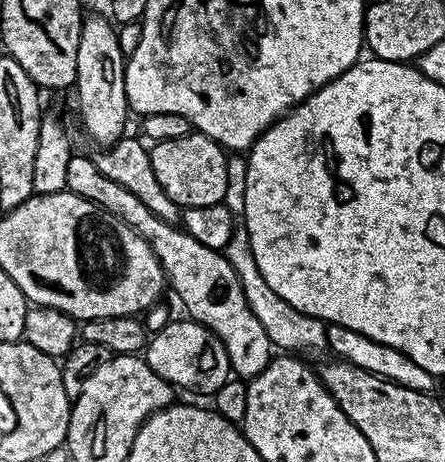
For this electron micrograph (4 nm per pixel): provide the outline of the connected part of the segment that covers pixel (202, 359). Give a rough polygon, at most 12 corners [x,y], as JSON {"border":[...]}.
{"border":[[182,320],[150,335],[149,368],[214,395],[232,377],[209,328]]}

